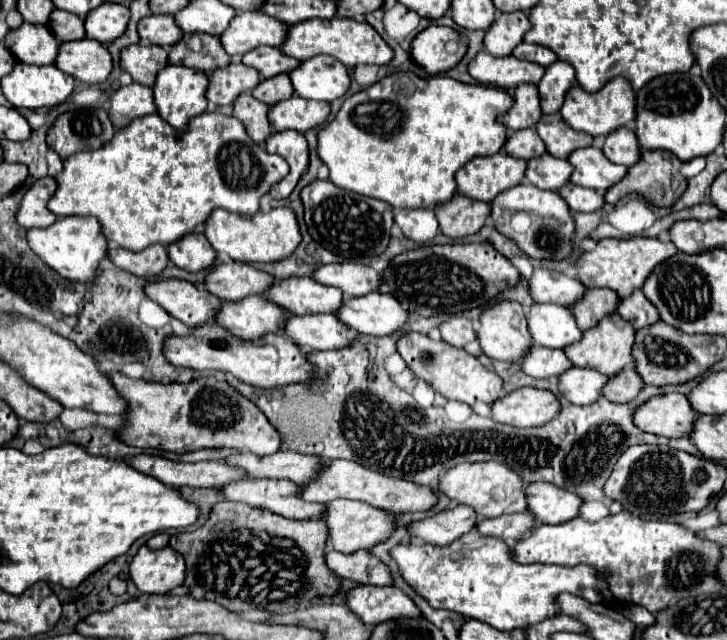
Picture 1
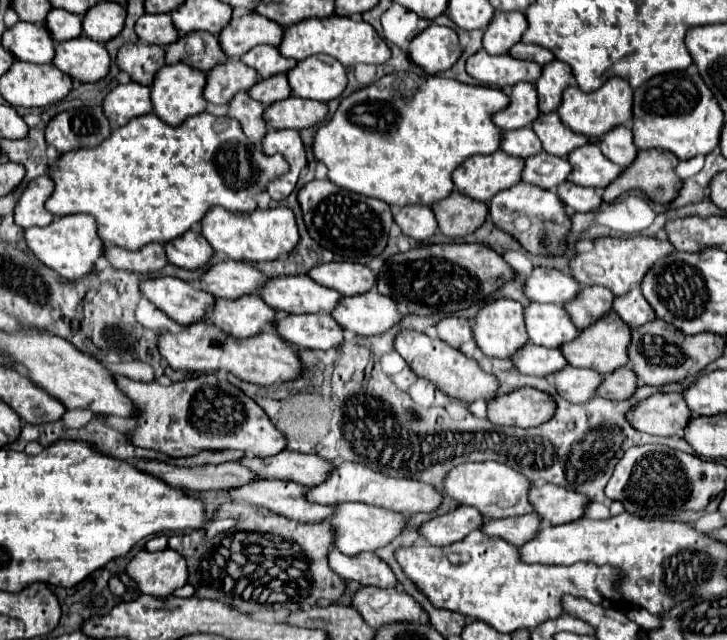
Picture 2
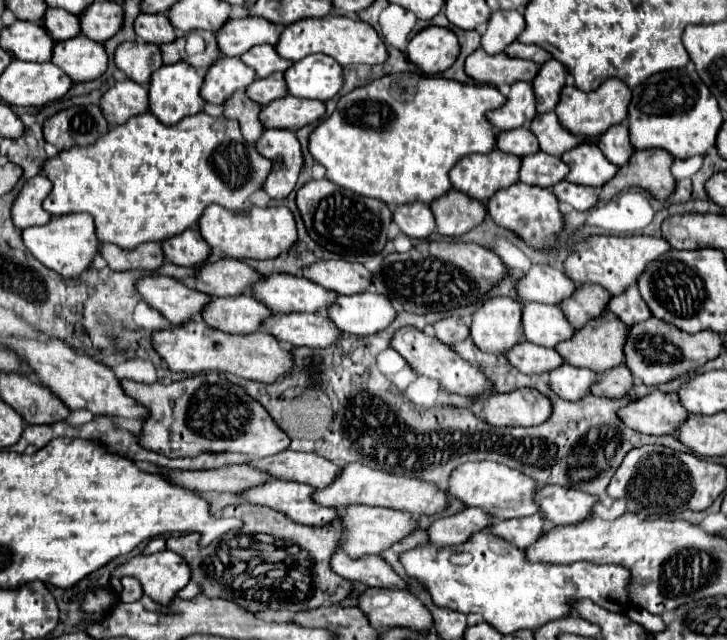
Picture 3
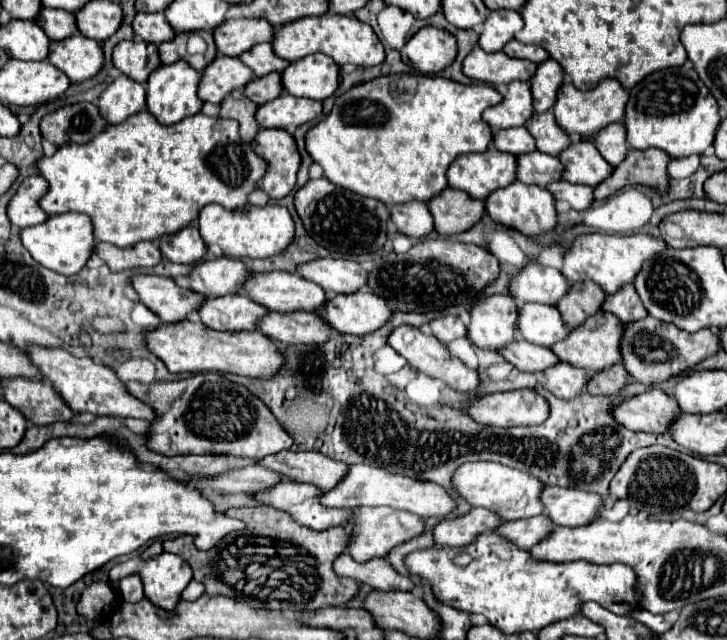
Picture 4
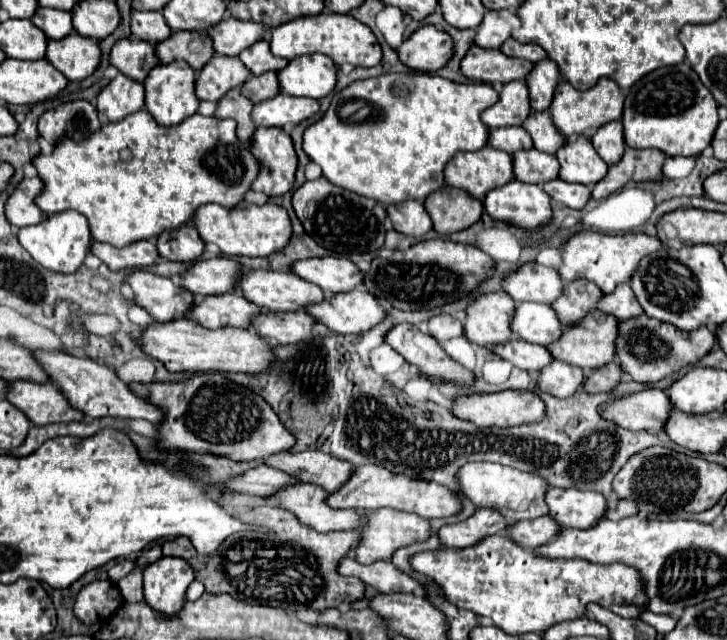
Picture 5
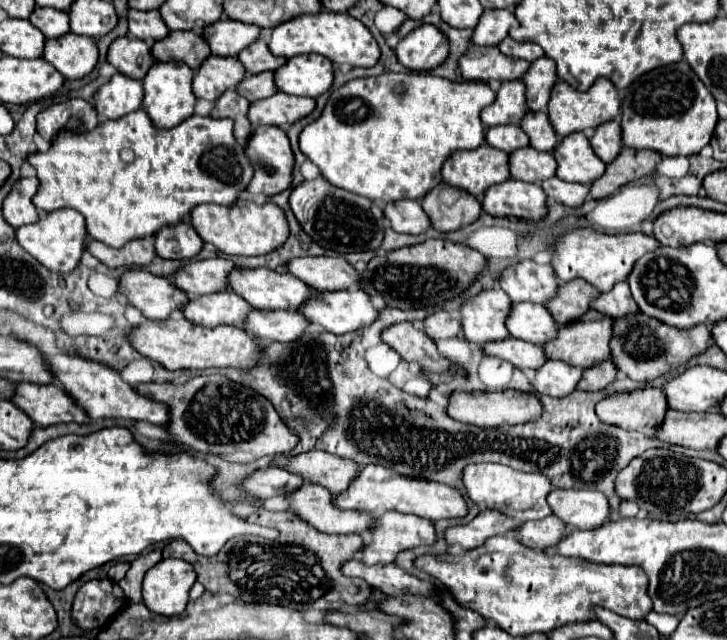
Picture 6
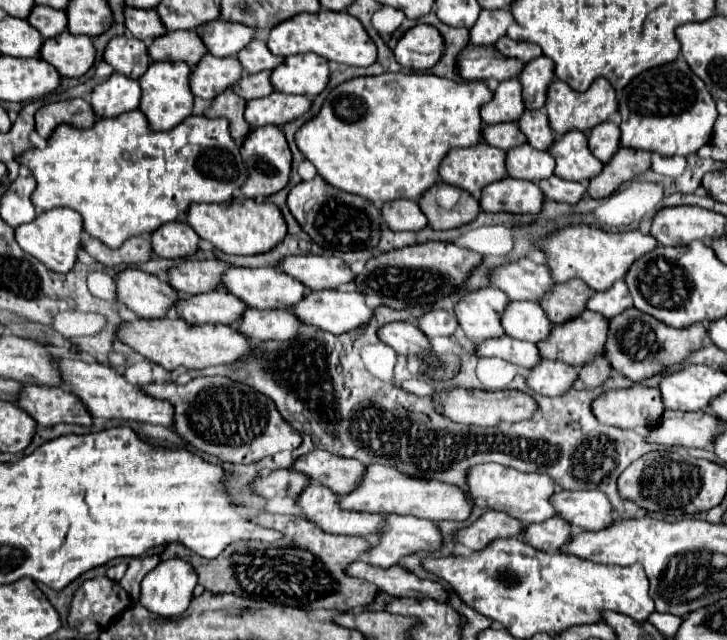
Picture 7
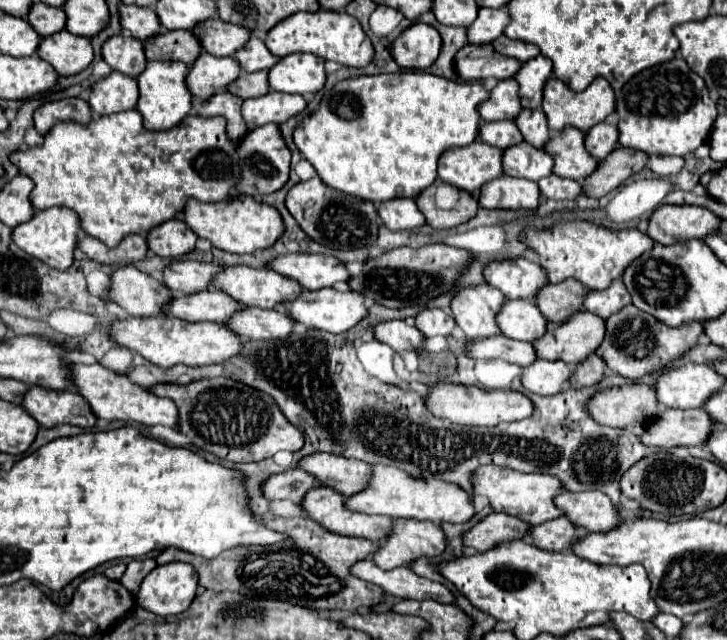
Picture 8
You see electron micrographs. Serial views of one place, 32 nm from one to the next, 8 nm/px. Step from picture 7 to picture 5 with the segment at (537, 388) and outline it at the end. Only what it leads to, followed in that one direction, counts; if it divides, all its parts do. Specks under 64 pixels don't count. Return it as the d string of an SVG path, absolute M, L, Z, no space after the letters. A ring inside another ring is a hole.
M554 360L546 370L540 372L538 386L542 392L548 392L556 398L570 398L582 390L584 370L578 366L570 366L566 362Z

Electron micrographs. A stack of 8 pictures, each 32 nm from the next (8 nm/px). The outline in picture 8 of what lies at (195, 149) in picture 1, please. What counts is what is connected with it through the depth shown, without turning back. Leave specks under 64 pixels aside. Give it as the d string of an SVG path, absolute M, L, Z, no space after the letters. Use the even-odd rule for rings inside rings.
M126 110L112 116L100 116L90 126L60 122L46 134L44 146L14 152L10 160L34 180L30 202L36 210L52 206L72 208L82 222L82 230L106 246L118 246L130 234L146 234L152 228L184 212L188 198L198 202L222 202L242 180L236 144L226 134L226 118L186 116L178 126L162 132L148 130L138 110Z

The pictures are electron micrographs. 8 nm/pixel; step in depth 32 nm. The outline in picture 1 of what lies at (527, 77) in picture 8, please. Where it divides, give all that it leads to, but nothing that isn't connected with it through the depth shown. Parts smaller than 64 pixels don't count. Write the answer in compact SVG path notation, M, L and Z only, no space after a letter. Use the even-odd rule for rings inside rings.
M556 60L554 66L548 66L542 82L538 84L540 98L542 98L542 112L544 114L558 112L564 104L566 90L570 90L574 82L576 82L576 74L570 64Z

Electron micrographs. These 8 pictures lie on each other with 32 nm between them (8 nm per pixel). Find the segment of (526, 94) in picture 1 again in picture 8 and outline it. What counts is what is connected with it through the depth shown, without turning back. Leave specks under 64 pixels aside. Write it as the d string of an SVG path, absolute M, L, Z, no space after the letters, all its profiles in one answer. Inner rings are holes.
M514 78L502 80L490 92L490 100L478 106L478 112L484 122L496 120L516 120L522 112L520 96L518 96L518 82Z

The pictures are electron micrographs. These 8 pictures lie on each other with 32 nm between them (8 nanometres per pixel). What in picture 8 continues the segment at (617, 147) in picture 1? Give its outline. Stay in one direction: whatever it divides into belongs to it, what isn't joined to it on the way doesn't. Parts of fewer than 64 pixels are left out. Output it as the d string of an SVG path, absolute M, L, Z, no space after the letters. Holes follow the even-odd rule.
M602 122L598 126L592 126L586 132L586 150L596 158L596 160L604 160L618 144L618 128L614 124Z

